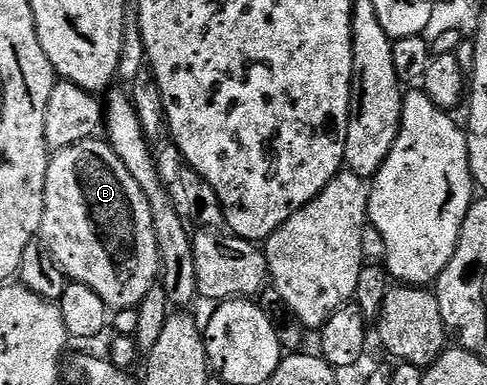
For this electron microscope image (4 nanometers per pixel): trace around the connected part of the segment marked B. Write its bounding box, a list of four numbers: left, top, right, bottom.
[40,139,160,311]

